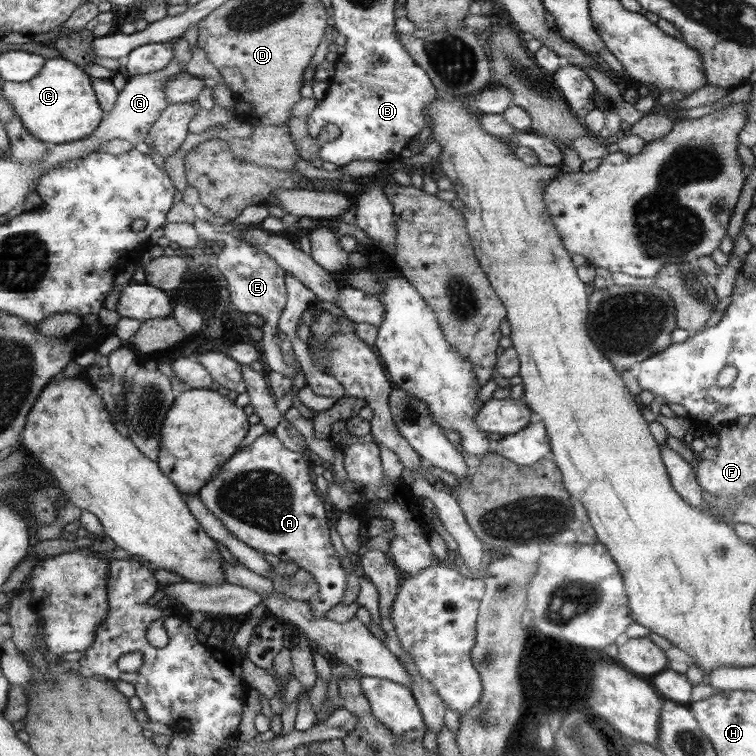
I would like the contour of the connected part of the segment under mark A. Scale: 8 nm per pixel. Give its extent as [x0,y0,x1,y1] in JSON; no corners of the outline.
[197,432,349,618]

